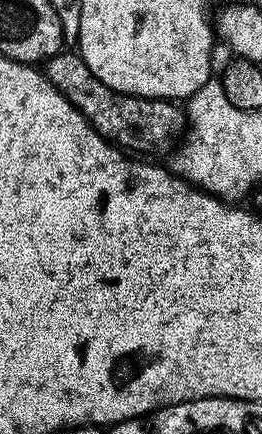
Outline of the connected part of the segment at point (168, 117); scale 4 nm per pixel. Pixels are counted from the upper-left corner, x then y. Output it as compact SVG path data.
M61 51L48 58L46 62L48 82L50 82L107 141L112 142L113 145L125 151L131 151L131 149L133 149L133 151L136 152L133 154L148 155L144 153L166 152L165 154L167 154L169 150L181 140L182 134L186 129L186 113L185 110L184 112L180 110L181 106L179 104L170 101L161 101L159 97L135 97L129 93L114 91L110 87L106 87L106 83L98 80L94 75L94 71L90 71L90 67L86 67L86 63L81 59L79 52L68 52L69 51Z

